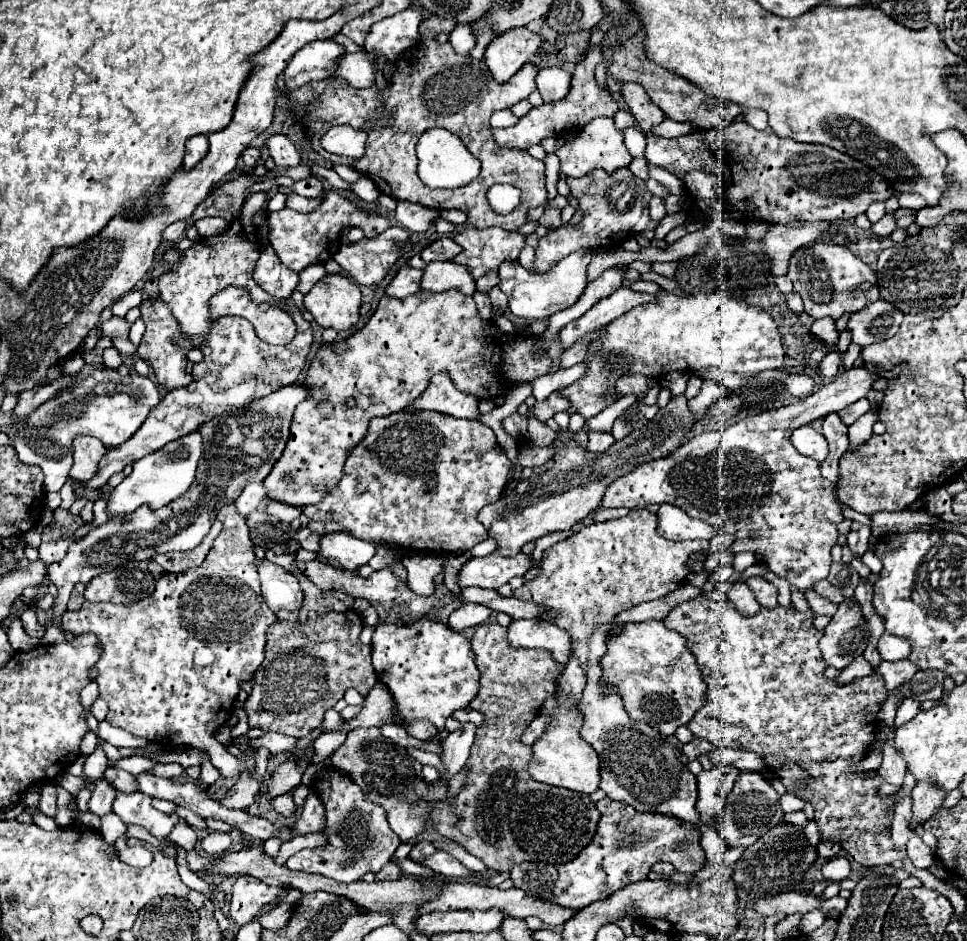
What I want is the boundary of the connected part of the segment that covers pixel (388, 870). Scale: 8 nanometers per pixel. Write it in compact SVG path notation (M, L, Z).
M390 862L376 874L376 880L396 880L398 876L402 876L402 870L394 862Z

